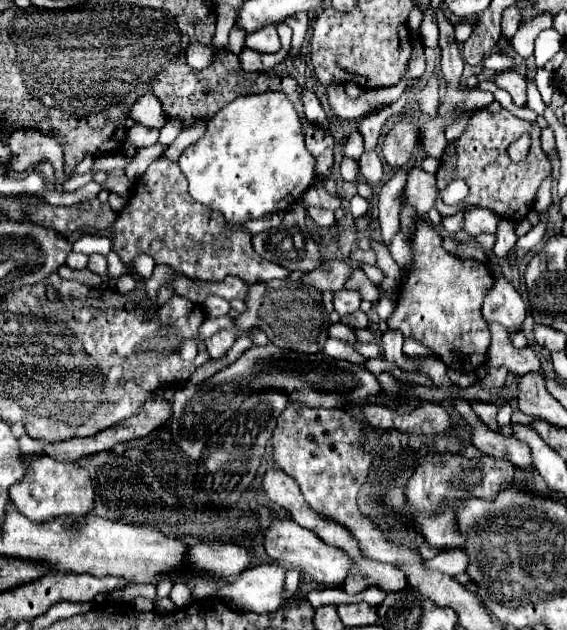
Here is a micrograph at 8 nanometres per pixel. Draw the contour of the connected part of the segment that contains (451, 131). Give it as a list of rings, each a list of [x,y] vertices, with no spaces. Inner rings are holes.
[[[466,111],[460,121],[456,121],[456,123],[450,125],[450,127],[446,127],[446,139],[448,139],[448,141],[456,141],[456,139],[466,131],[468,121],[470,121],[470,117],[472,117],[474,113],[476,113],[476,111]]]

